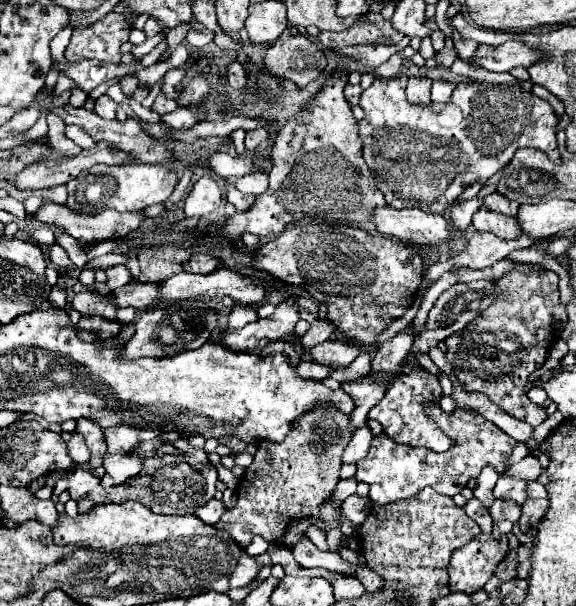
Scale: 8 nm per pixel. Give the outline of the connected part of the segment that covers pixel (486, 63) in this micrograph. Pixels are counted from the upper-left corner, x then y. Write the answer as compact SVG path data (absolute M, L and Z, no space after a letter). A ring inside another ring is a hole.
M507 40L501 46L485 46L479 44L477 48L477 66L491 70L491 72L509 72L513 68L529 68L537 60L541 60L541 52L537 48L519 42L519 40Z

